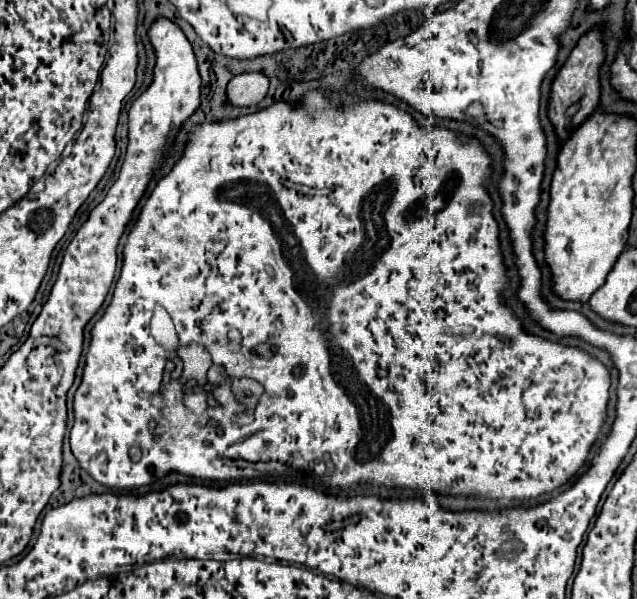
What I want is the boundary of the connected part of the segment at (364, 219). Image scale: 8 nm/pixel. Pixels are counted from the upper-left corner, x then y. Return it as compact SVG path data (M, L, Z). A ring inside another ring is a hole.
M320 89L308 91L306 97L308 97L308 103L302 103L302 105L292 105L292 103L284 103L284 101L274 103L270 109L266 109L266 117L264 117L264 113L254 113L252 119L250 117L240 117L240 119L234 119L234 121L220 121L220 123L202 125L198 131L192 133L190 143L184 149L184 155L180 157L180 161L174 165L174 169L168 175L164 175L158 181L158 185L154 187L152 195L148 197L146 205L140 211L140 217L138 217L134 229L128 235L128 241L126 241L126 247L124 247L126 257L122 261L122 275L116 281L110 305L106 307L102 319L96 321L96 325L92 329L92 341L90 341L90 349L88 349L88 355L86 355L86 367L84 367L82 383L80 383L80 387L74 395L74 427L70 431L70 447L72 447L72 453L78 459L80 467L84 471L88 471L98 483L102 483L106 487L116 487L116 489L142 487L142 485L152 483L154 479L164 477L170 471L176 471L176 473L182 473L182 475L188 475L188 477L196 477L196 479L230 481L230 479L234 479L232 461L238 461L238 459L252 461L252 463L256 463L256 461L280 461L280 463L292 465L294 469L312 469L314 473L318 473L318 467L326 465L326 469L330 469L330 475L322 475L320 479L322 479L322 483L332 485L332 487L352 487L352 485L358 485L358 483L374 483L374 485L384 485L384 487L410 487L410 489L416 489L416 491L432 491L434 495L472 495L476 499L494 499L494 497L496 499L532 499L532 497L550 493L550 491L562 487L564 483L568 483L570 477L576 475L584 467L584 463L588 461L590 447L596 441L596 437L602 429L602 423L606 419L610 373L598 359L590 357L586 351L582 351L578 347L564 347L560 343L546 341L542 337L526 335L520 321L502 303L502 291L506 289L508 277L506 277L506 267L502 263L500 245L498 245L498 223L492 217L492 201L486 193L486 179L490 175L490 159L482 151L480 143L470 141L470 145L462 145L460 139L452 131L446 131L446 129L438 129L438 133L428 135L426 131L422 131L414 123L414 119L408 113L404 113L398 107L392 107L388 103L364 101L364 103L354 103L354 105L342 109L342 107L334 107L332 101L326 99ZM154 303L162 305L170 313L170 317L174 321L174 327L176 327L176 333L178 333L178 337L182 337L182 345L188 343L188 341L198 341L198 343L206 345L208 351L212 353L212 357L214 357L214 369L212 369L212 385L214 387L212 387L212 391L216 387L224 387L224 385L230 387L232 377L238 377L238 379L248 377L248 379L258 381L264 387L266 393L260 397L260 403L254 409L254 421L252 423L248 423L244 427L236 425L236 419L230 419L230 411L216 411L216 413L210 411L206 415L200 413L200 411L198 413L194 411L194 415L192 415L192 411L190 411L192 419L186 419L184 425L178 425L170 419L168 409L164 413L164 407L170 405L168 397L166 397L166 387L162 387L164 385L166 365L168 365L168 351L162 345L158 345L154 341L154 337L150 335L150 317L152 317L152 311L154 311ZM232 329L240 331L242 339L240 339L238 347L232 347L234 341L228 339L228 331L232 331ZM364 413L368 413L368 427L362 423L366 419ZM132 445L138 445L142 449L142 457L140 457L138 463L132 463L132 459L128 457L128 451L130 451Z

